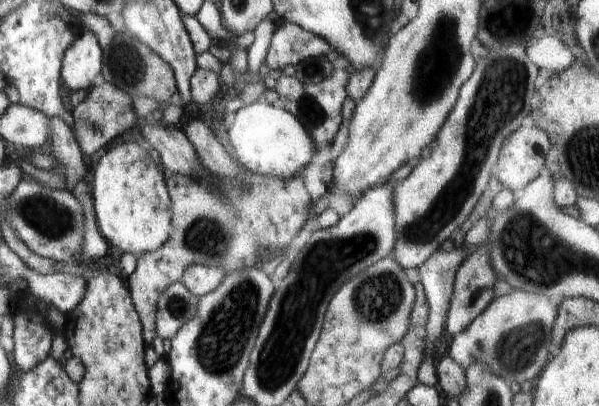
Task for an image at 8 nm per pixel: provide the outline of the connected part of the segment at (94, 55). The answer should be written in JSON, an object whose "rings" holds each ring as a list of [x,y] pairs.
{"rings":[[[91,31],[83,33],[66,49],[59,83],[69,91],[89,91],[93,79],[102,72],[101,46]]]}

